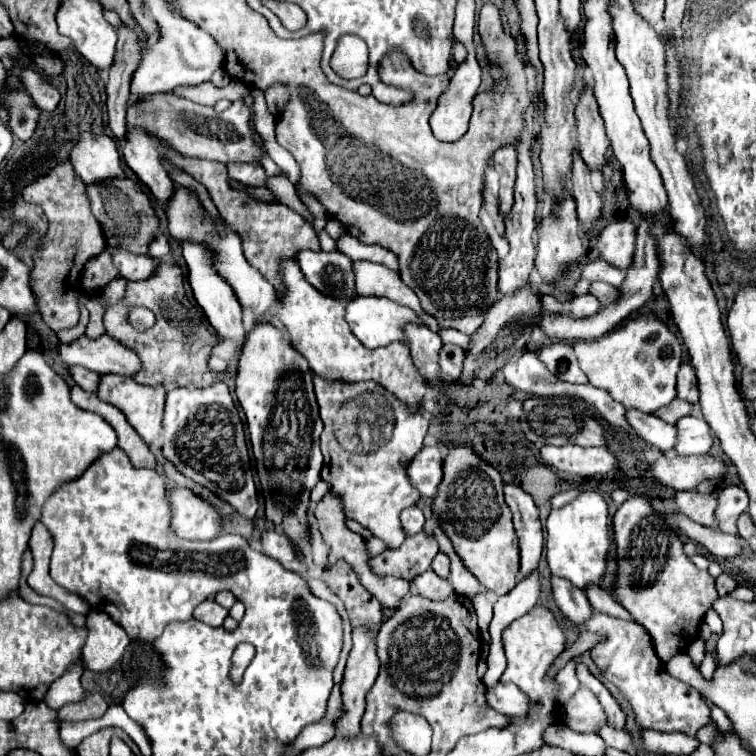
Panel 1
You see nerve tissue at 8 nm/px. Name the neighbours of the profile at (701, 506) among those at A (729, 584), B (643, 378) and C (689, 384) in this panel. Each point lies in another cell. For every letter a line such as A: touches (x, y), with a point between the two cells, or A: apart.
A: apart
B: apart
C: apart

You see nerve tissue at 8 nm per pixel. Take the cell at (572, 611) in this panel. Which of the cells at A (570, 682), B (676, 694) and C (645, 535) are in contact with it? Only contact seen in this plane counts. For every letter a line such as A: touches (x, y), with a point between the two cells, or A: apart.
A: apart
B: touches (586, 621)
C: apart

